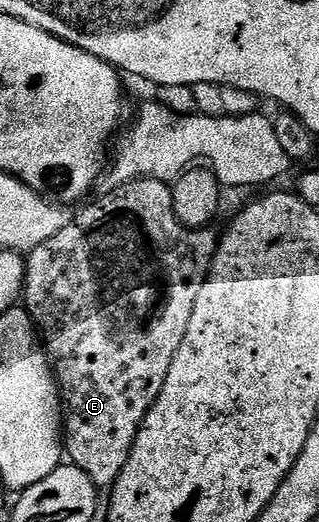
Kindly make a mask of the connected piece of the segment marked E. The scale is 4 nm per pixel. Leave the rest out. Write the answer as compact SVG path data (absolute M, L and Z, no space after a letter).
M132 180L129 184L113 187L111 191L109 196L104 196L93 204L85 203L79 209L81 212L77 216L75 213L69 219L68 225L58 230L58 234L54 234L54 238L42 242L42 246L27 253L22 293L23 307L36 323L43 351L47 352L48 359L52 361L52 372L56 376L56 385L60 387L63 451L71 463L86 470L86 474L90 474L90 478L100 490L111 489L116 483L118 474L122 474L122 468L130 458L142 422L154 406L158 394L162 394L162 386L166 386L166 374L170 374L174 354L178 354L178 346L182 346L186 338L186 326L190 326L190 314L194 314L194 306L198 306L198 294L202 294L202 286L206 282L208 271L212 268L212 259L216 257L218 247L217 233L212 233L211 227L187 228L178 218L178 214L174 214L172 189L165 181Z

